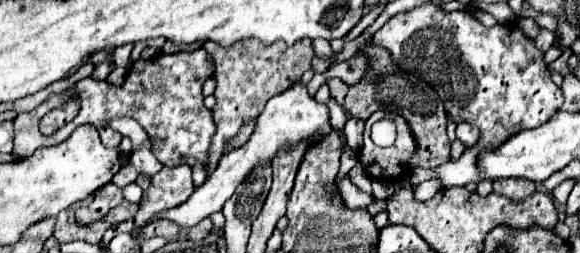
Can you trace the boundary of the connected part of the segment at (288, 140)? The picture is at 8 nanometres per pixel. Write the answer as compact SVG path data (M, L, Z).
M302 82L294 84L294 88L288 88L286 92L268 100L264 112L256 118L256 126L254 126L254 132L252 132L250 140L246 144L242 144L240 148L234 148L234 150L226 152L220 158L218 168L214 170L214 174L208 176L206 182L202 186L198 186L194 190L194 194L184 204L180 204L178 208L170 208L170 210L162 212L160 218L174 220L182 226L198 224L202 218L222 210L224 202L230 200L234 190L242 184L242 180L246 180L246 176L254 168L266 166L278 156L278 152L290 150L298 142L306 142L314 136L330 134L330 130L332 130L332 126L330 126L330 108L328 108L328 104L318 102L314 96L310 96L308 90L306 90L306 84L302 84Z

